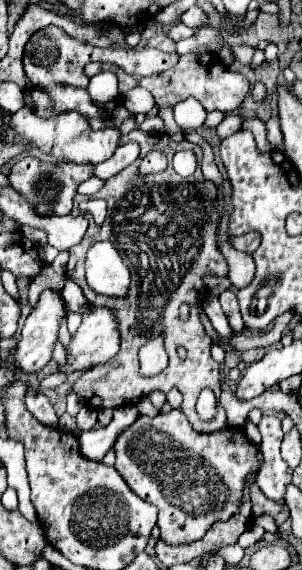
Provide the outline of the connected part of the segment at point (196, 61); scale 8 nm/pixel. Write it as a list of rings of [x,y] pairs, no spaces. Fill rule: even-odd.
[[[185,54],[185,56],[181,56],[181,60],[179,60],[179,64],[177,64],[175,68],[171,68],[171,70],[167,70],[167,72],[163,72],[163,74],[157,74],[157,76],[149,76],[149,78],[139,78],[139,76],[135,78],[135,76],[123,72],[121,68],[113,66],[113,64],[91,62],[91,64],[85,66],[85,74],[87,74],[87,76],[95,76],[95,74],[99,74],[101,70],[111,70],[111,72],[117,74],[117,78],[119,78],[119,92],[121,92],[121,94],[129,92],[129,90],[135,88],[135,86],[147,88],[147,90],[153,94],[153,98],[155,98],[155,102],[157,102],[159,108],[173,106],[173,104],[177,104],[177,102],[181,102],[181,100],[193,96],[193,98],[197,98],[197,100],[203,104],[203,108],[205,108],[207,112],[219,110],[219,112],[225,112],[225,114],[227,114],[227,112],[233,112],[235,108],[239,108],[239,104],[243,102],[245,96],[247,96],[247,92],[250,90],[250,83],[247,82],[247,78],[241,76],[239,72],[227,70],[227,68],[219,62],[219,58],[217,58],[215,54],[213,54],[213,56],[211,56],[211,54],[209,54],[209,56]]]

